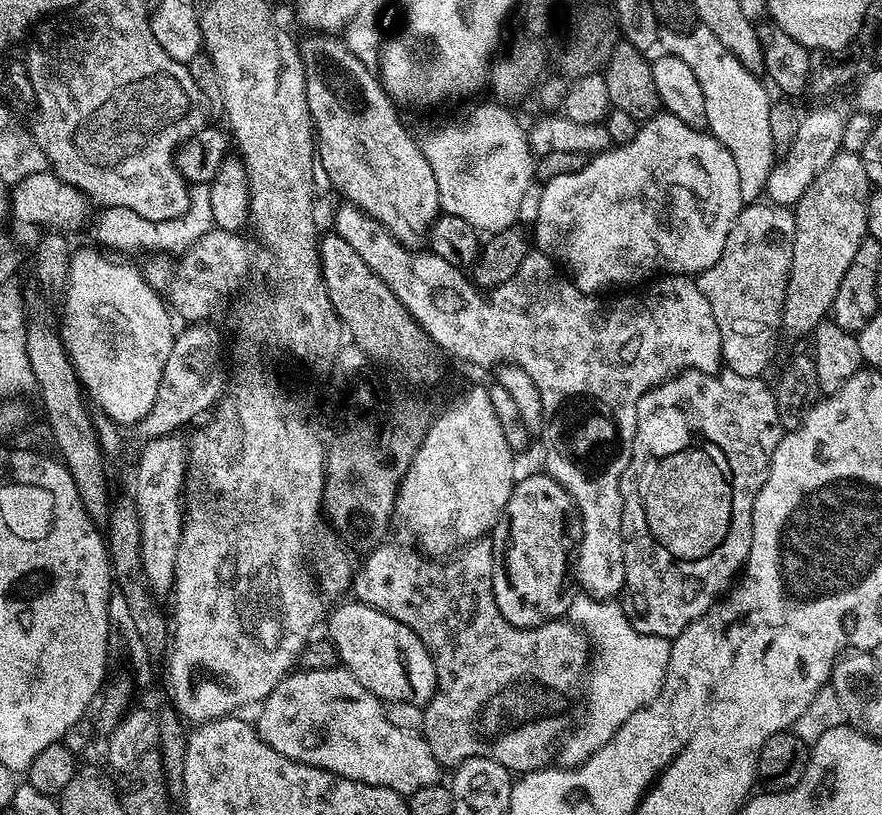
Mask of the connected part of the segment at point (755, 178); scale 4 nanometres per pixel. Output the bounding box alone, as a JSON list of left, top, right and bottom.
[658,26,778,201]

